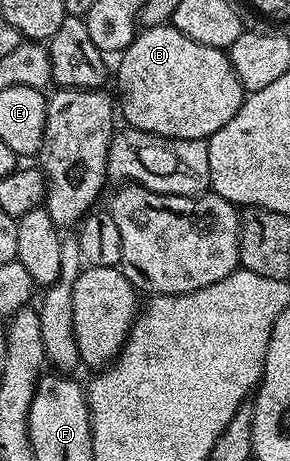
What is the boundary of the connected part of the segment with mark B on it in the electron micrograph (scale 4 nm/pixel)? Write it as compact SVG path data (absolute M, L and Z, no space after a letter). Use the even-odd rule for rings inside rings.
M169 23L142 28L124 53L120 54L118 61L121 62L117 65L116 92L120 104L121 101L125 104L124 124L130 129L175 139L208 139L215 131L219 131L219 127L223 127L223 123L227 123L227 119L237 114L241 102L247 96L231 67L226 50L195 43L195 39L187 39L187 35Z

